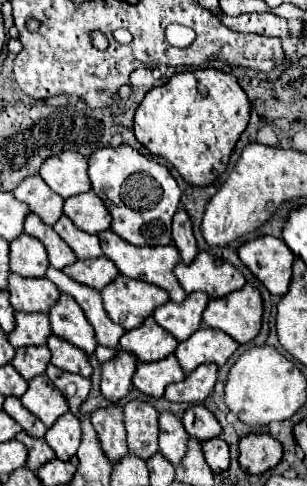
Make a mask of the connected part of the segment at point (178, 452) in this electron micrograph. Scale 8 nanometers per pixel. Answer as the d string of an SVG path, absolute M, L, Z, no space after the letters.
M160 411L158 415L158 425L160 425L160 437L158 437L158 451L172 463L178 465L186 453L186 441L188 433L182 425L182 421L170 413L170 411Z

